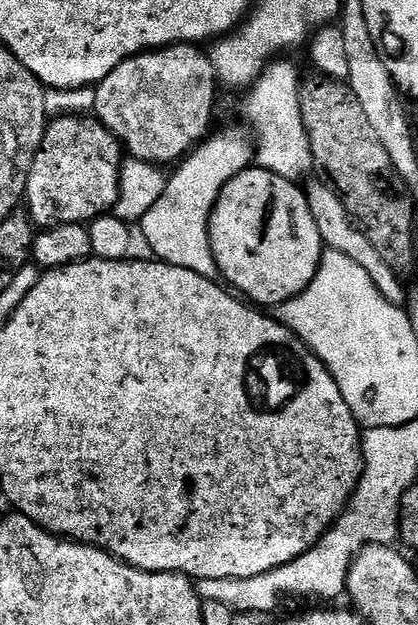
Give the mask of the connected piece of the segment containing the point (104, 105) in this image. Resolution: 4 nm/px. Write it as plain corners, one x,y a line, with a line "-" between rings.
186,43
154,49
129,57
96,86
95,117
117,136
132,160
176,166
210,136
217,89
217,72
204,48

